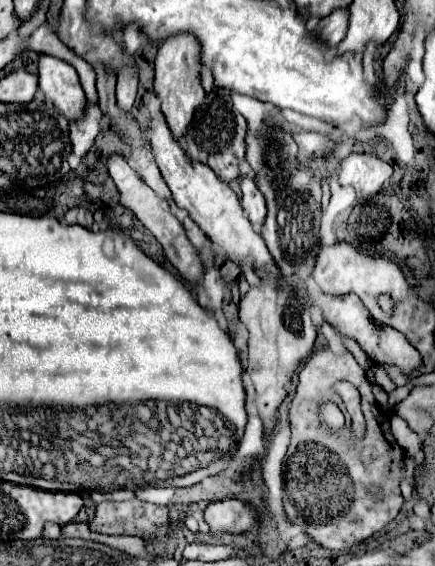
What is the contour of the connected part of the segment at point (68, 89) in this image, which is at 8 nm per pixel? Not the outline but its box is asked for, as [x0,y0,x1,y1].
[38,53,86,121]

